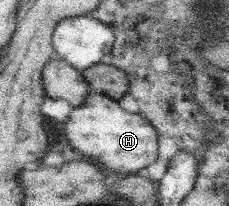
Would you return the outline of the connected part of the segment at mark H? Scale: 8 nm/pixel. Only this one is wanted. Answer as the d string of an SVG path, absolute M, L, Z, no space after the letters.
M99 62L82 70L80 73L87 82L88 93L85 94L83 103L72 108L62 126L69 147L82 155L83 159L95 163L102 170L107 169L110 175L124 176L143 170L156 158L158 141L155 128L150 123L147 123L135 110L131 113L123 111L116 102L127 91L127 75L111 64L105 65Z

